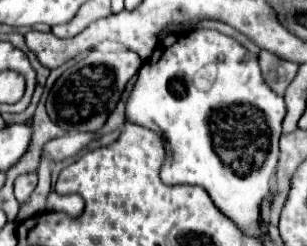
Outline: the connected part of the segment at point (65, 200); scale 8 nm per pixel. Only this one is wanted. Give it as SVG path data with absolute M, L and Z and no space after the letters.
M54 191L50 192L47 198L46 211L62 211L69 214L71 218L77 218L83 212L83 198L77 194L71 196L59 196Z

